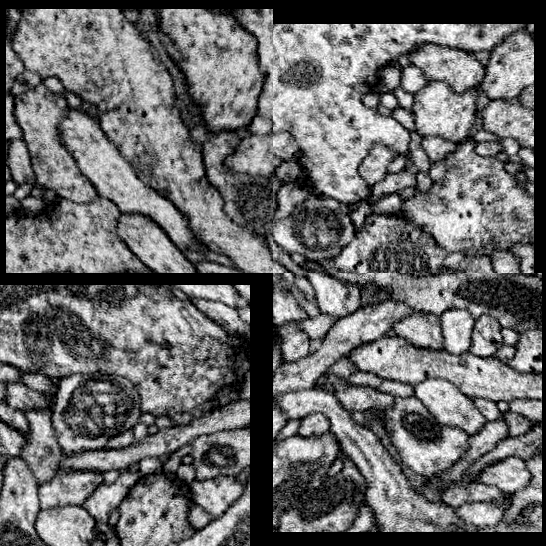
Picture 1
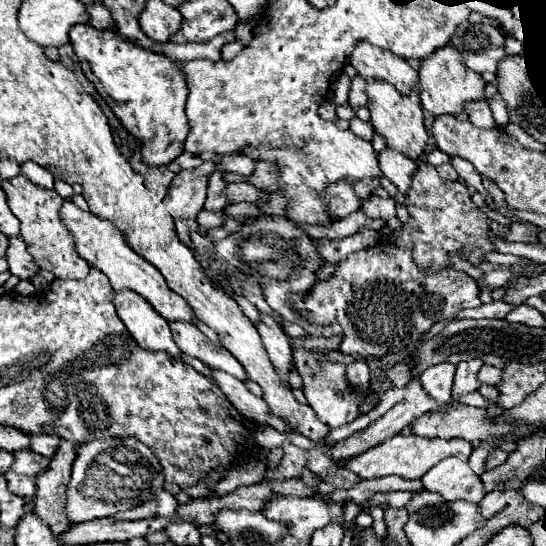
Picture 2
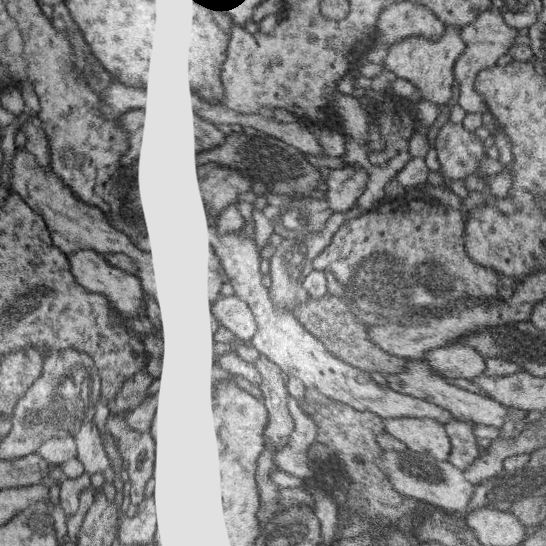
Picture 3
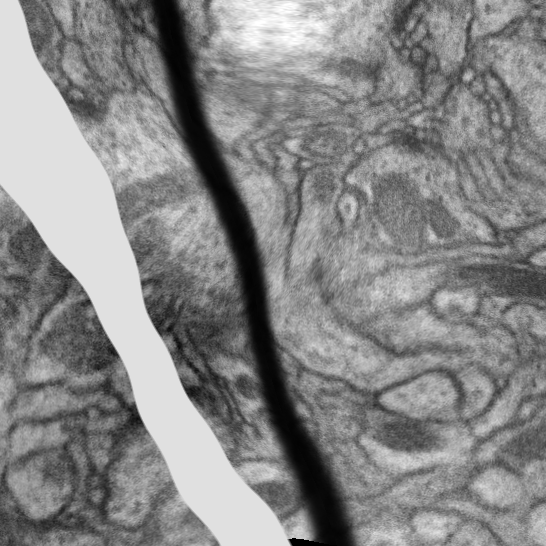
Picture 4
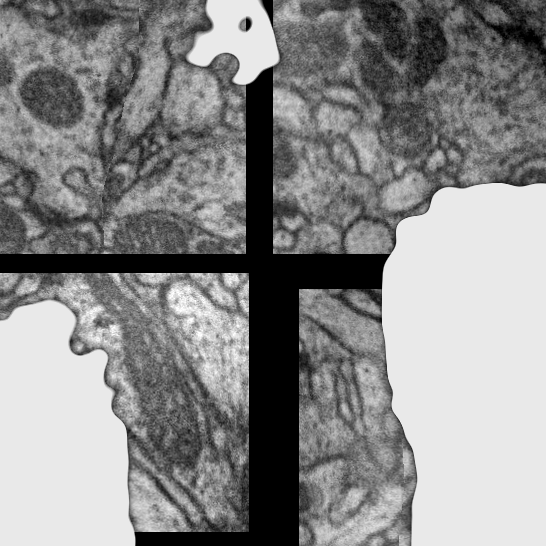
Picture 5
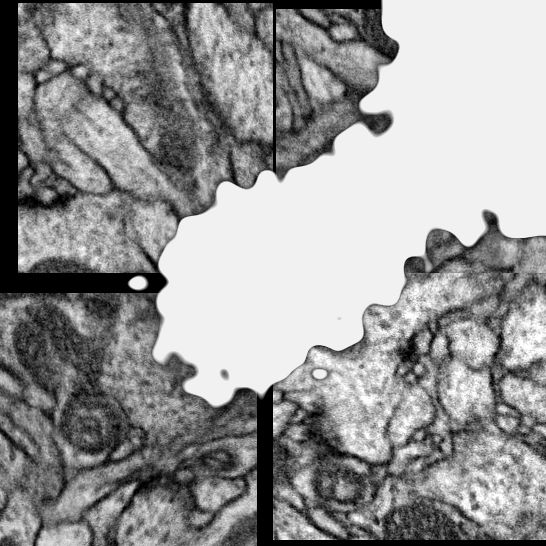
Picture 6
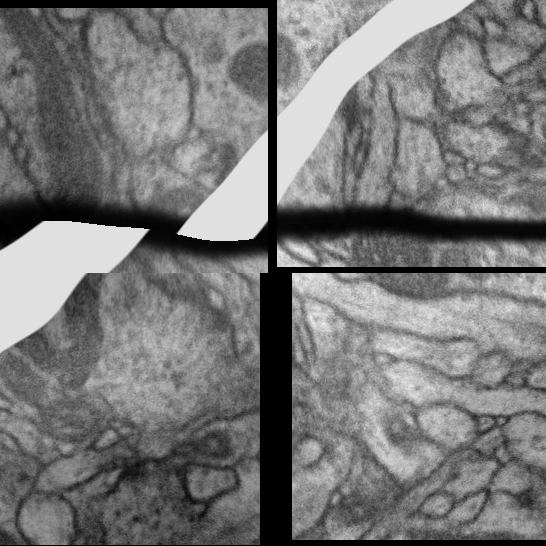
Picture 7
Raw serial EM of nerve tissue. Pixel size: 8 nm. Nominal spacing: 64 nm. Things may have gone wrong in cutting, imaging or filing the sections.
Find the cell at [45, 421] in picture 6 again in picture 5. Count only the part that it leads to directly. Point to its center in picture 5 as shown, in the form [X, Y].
[372, 158]

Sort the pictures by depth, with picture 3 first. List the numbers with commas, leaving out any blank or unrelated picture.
3, 4, 2, 1, 6, 7, 5

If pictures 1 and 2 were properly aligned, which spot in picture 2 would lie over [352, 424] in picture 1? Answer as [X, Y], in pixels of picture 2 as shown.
[365, 531]

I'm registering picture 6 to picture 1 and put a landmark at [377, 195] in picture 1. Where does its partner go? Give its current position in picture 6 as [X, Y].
[399, 460]

